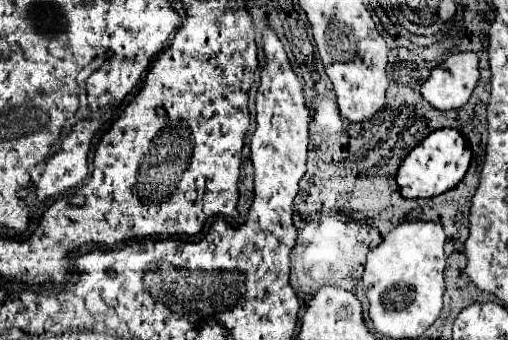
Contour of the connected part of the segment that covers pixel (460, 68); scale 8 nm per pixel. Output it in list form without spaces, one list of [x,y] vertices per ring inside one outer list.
[[[459,52],[439,64],[429,80],[421,86],[423,98],[437,110],[461,108],[479,82],[479,56],[475,52]]]

